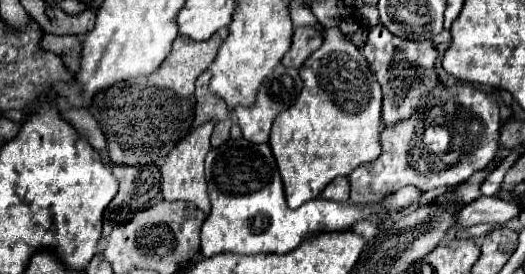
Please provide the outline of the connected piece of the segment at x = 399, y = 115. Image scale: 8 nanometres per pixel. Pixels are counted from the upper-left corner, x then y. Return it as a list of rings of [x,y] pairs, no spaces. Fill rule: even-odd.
[[[378,25],[370,29],[362,53],[372,65],[372,73],[376,75],[384,93],[384,105],[382,105],[384,125],[414,115],[420,109],[422,97],[430,93],[438,83],[438,73],[434,71],[434,59],[438,53],[430,41],[400,39],[392,35],[388,29],[384,29],[382,25]]]

